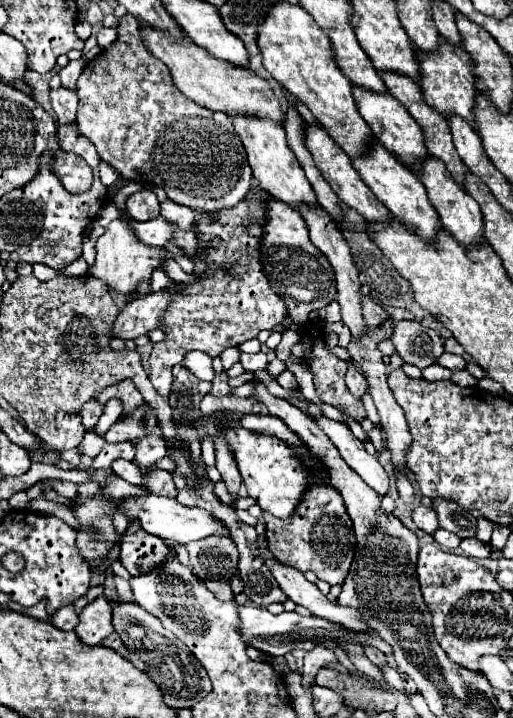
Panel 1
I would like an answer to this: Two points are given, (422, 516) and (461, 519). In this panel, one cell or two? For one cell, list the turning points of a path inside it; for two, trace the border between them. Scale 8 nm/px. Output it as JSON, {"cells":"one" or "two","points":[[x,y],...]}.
{"cells":"two","points":[[432,507],[434,513],[437,513],[438,525],[440,527]]}

